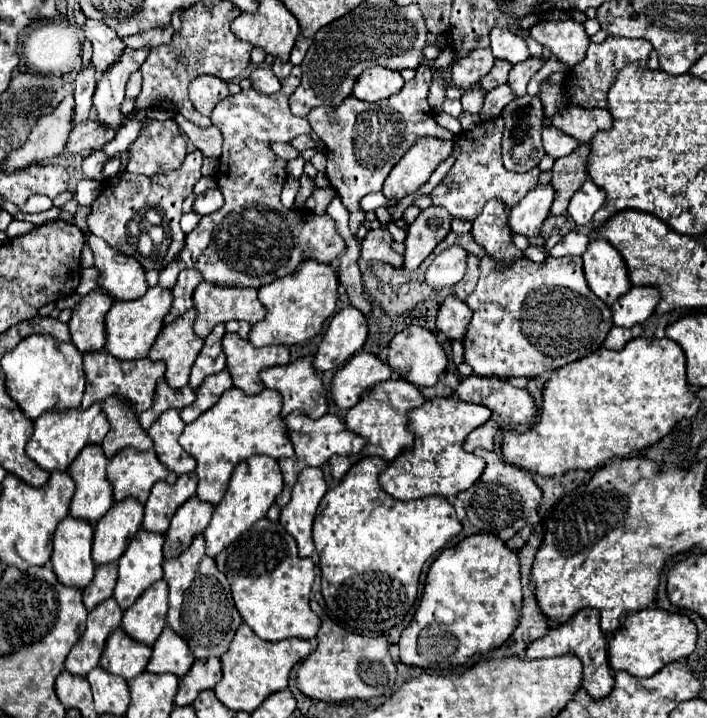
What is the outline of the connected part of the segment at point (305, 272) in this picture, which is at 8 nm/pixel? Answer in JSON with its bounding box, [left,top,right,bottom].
[248,260,340,346]

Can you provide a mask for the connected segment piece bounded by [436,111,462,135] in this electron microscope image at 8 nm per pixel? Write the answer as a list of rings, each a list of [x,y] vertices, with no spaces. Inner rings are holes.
[[[438,112],[436,114],[436,121],[441,127],[446,128],[455,135],[458,135],[462,132],[461,124],[457,118],[450,116],[445,112]]]

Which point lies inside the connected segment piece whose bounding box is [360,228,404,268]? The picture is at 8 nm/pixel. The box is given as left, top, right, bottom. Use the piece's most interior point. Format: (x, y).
(377, 245)

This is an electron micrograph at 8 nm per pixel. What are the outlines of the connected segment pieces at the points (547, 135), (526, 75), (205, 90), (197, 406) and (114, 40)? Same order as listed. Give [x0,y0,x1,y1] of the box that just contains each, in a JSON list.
[[542,128,580,160],[508,56,544,96],[190,76,228,116],[180,368,232,424],[84,20,124,72]]

